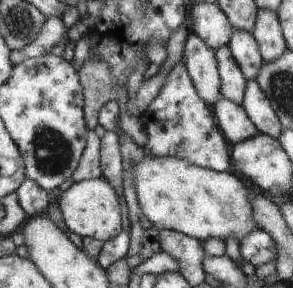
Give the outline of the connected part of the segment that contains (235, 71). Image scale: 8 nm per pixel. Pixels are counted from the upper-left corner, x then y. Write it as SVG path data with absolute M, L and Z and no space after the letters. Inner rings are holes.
M229 45L221 46L215 51L218 72L221 78L221 95L235 104L242 106L245 94L246 78L237 66L235 58L231 56Z

